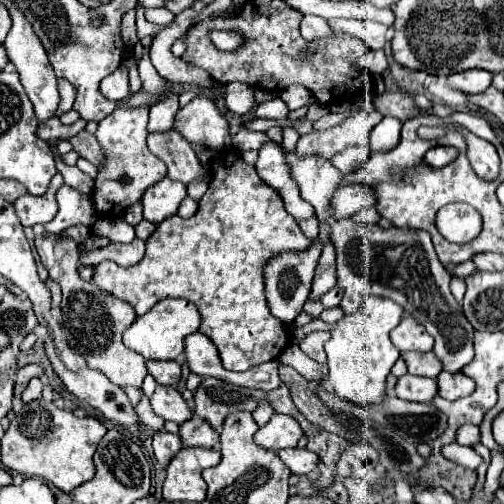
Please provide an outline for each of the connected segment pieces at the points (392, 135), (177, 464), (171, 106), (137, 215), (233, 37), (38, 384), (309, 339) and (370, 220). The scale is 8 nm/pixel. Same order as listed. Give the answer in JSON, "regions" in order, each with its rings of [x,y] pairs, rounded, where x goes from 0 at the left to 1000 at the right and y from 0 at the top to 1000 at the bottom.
{"regions":[[[[762,232],[762,240],[750,244],[750,252],[738,264],[734,300],[778,296],[794,280],[794,256],[798,256],[798,240],[790,240],[786,232]]],[[[365,887],[329,931],[325,954],[325,990],[337,998],[385,994],[401,998],[409,986],[409,954],[401,950],[401,935],[409,927],[425,927],[437,919],[437,899],[425,891],[373,891]]],[[[337,188],[298,212],[298,240],[294,260],[298,264],[333,264],[345,252],[345,232],[353,224],[353,192]]],[[[274,399],[274,403],[258,407],[258,411],[250,415],[250,423],[246,423],[246,435],[250,435],[250,442],[258,442],[262,450],[270,450],[270,446],[286,435],[286,427],[282,427],[282,403]]],[[[417,62],[417,77],[421,77],[421,85],[433,93],[433,97],[440,97],[440,101],[460,101],[460,97],[468,97],[472,89],[476,89],[476,73],[472,73],[472,65],[460,65],[460,62]]],[[[63,752],[56,764],[52,764],[52,772],[48,772],[48,780],[44,780],[44,796],[48,800],[56,800],[56,796],[67,796],[67,792],[75,792],[79,788],[79,780],[83,780],[83,756],[79,752]]],[[[623,657],[615,665],[607,665],[599,677],[595,677],[595,692],[619,708],[623,716],[631,720],[647,720],[647,700],[643,700],[643,681],[655,673],[655,661],[651,657]]],[[[734,411],[734,415],[718,415],[718,419],[710,419],[706,427],[698,427],[698,438],[706,438],[706,442],[722,442],[722,446],[742,446],[750,435],[754,435],[754,427],[746,423],[742,411]]]]}

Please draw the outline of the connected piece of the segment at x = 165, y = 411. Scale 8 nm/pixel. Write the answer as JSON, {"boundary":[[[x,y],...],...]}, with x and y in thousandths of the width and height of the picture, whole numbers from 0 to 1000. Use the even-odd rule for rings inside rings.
{"boundary":[[[313,764],[306,784],[298,788],[298,800],[302,800],[302,812],[310,815],[310,823],[317,823],[329,835],[345,835],[345,839],[361,843],[365,835],[373,835],[381,827],[377,808],[369,804],[361,784],[345,768]]]}

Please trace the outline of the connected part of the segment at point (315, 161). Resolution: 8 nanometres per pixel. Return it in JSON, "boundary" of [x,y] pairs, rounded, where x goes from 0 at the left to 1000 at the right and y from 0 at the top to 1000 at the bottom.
{"boundary":[[[563,300],[563,312],[599,395],[619,403],[631,423],[647,423],[651,399],[667,379],[679,343],[643,312],[591,312],[587,300]]]}

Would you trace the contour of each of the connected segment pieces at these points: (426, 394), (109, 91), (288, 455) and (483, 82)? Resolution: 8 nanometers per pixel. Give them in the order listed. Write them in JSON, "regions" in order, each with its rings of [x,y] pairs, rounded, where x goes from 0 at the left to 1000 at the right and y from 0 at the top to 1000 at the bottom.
{"regions":[[[[798,744],[786,760],[786,784],[806,796],[829,796],[829,800],[853,800],[869,780],[865,752],[853,748],[829,748],[829,744]]],[[[234,133],[198,165],[198,185],[222,200],[242,200],[258,188],[258,165],[250,133]]],[[[560,891],[552,895],[552,907],[583,942],[619,942],[631,923],[631,903],[611,891]]],[[[937,137],[937,141],[921,141],[921,145],[901,145],[889,153],[889,173],[893,177],[909,177],[925,188],[944,188],[956,185],[960,177],[968,177],[976,165],[976,145],[956,141],[956,137]]]]}

